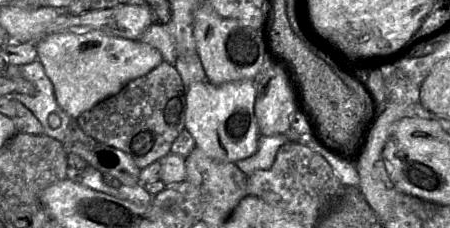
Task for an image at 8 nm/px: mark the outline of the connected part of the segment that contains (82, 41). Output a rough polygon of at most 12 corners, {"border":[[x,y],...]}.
{"border":[[98,30],[35,47],[58,105],[77,118],[163,61]]}

